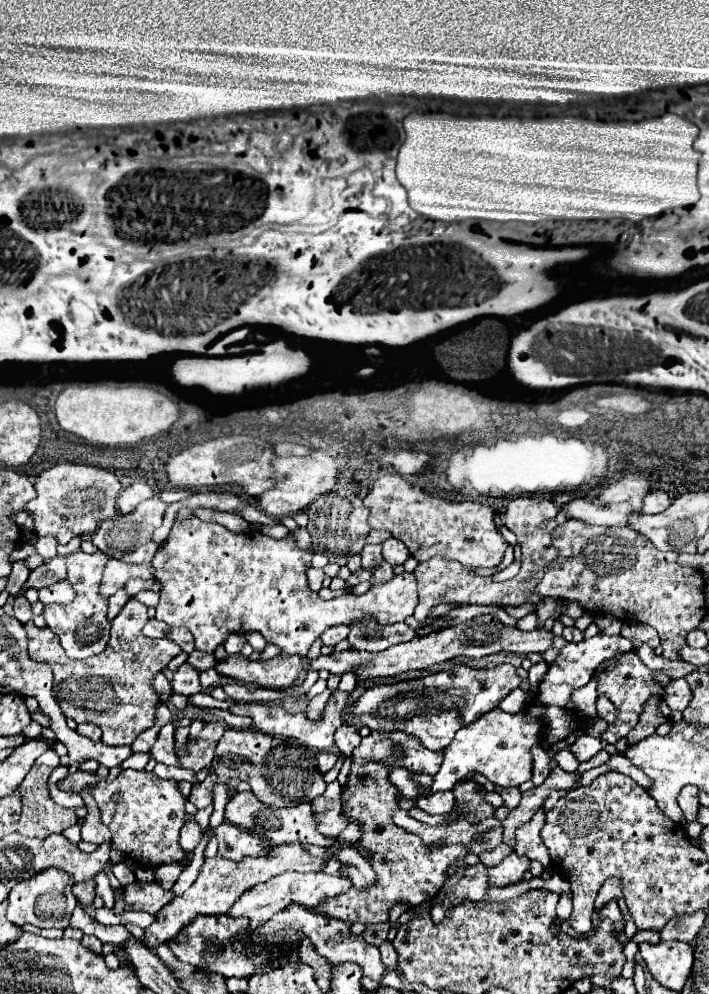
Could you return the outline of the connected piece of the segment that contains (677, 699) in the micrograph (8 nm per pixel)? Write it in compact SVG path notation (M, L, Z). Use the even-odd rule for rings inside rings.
M675 679L665 687L665 703L671 711L683 711L691 701L691 689L685 679Z

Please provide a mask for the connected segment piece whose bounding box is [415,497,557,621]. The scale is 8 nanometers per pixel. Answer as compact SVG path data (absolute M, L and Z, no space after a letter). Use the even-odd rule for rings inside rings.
M521 497L513 499L505 509L505 527L511 529L517 535L517 541L521 545L523 557L521 557L521 571L503 583L493 583L491 577L479 577L471 569L455 563L445 561L445 557L431 557L429 561L419 563L415 569L415 579L419 587L419 603L415 607L415 619L427 621L429 613L437 605L495 605L503 609L505 605L519 607L523 605L535 591L537 583L541 581L541 575L545 573L545 567L553 563L557 557L557 549L551 545L551 529L555 523L557 507L547 497Z

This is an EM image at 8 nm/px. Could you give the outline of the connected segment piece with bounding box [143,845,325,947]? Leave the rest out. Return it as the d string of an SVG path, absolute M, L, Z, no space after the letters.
M277 845L273 847L265 857L245 857L239 863L223 857L213 857L203 863L203 869L199 873L199 879L179 897L175 897L171 903L167 903L163 909L155 913L155 923L151 923L145 929L143 943L147 947L157 947L169 939L173 939L185 925L189 925L197 915L223 915L229 911L229 907L235 903L235 899L255 887L257 883L265 883L271 877L285 873L285 871L299 871L299 873L309 873L309 871L321 871L325 865L323 859L311 857L307 851L303 851L299 845Z

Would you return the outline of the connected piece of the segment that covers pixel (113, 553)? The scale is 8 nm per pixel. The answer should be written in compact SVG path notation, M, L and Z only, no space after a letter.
M159 495L143 501L133 513L119 515L117 519L107 519L93 533L93 545L107 553L109 557L121 557L135 551L137 547L149 543L153 529L163 523L163 513L167 503Z

